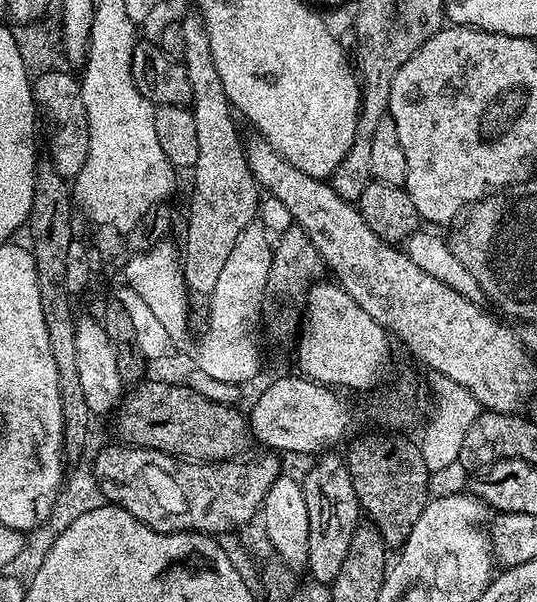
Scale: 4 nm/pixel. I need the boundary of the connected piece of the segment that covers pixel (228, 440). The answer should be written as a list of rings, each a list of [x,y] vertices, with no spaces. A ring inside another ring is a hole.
[[[141,381],[133,385],[125,393],[118,409],[115,411],[116,434],[121,443],[129,446],[140,446],[143,450],[157,450],[163,454],[171,454],[173,458],[189,462],[224,461],[231,458],[236,450],[241,450],[250,432],[247,419],[239,414],[235,405],[214,403],[194,391],[187,384],[175,386],[172,382]]]

